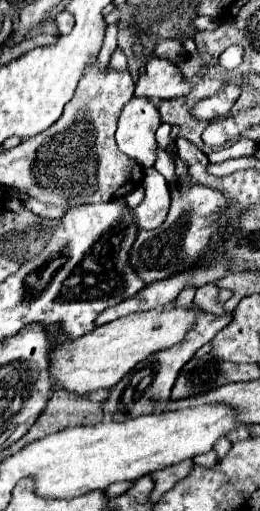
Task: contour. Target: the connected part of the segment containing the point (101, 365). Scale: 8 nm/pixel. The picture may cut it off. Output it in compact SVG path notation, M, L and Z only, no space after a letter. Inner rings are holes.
M172 301L150 311L130 313L112 323L96 327L94 331L82 335L80 339L74 339L72 343L60 345L52 353L52 377L56 387L74 391L78 395L114 387L132 367L136 367L136 363L180 343L184 335L196 325L198 313L200 307L196 303L192 303L190 307L178 307L178 303Z

